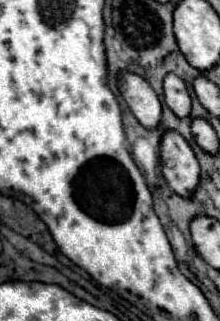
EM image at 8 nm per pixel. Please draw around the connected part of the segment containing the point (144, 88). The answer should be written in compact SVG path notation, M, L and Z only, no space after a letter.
M121 73L119 89L121 89L121 95L127 101L131 113L137 117L137 121L145 129L155 131L161 121L161 103L159 103L157 93L151 89L151 85L139 75Z

